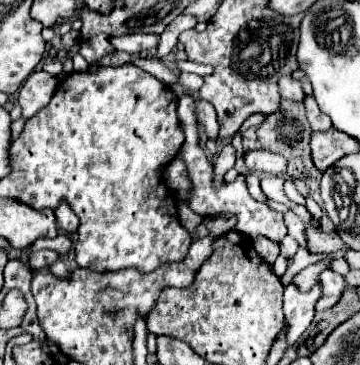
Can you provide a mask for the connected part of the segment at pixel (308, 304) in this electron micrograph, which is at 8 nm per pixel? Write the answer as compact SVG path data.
M293 283L285 287L285 299L283 299L283 309L285 309L285 321L289 325L287 329L287 343L293 345L303 331L311 325L313 315L315 315L315 303L321 295L321 285L317 283L309 293L301 293Z

